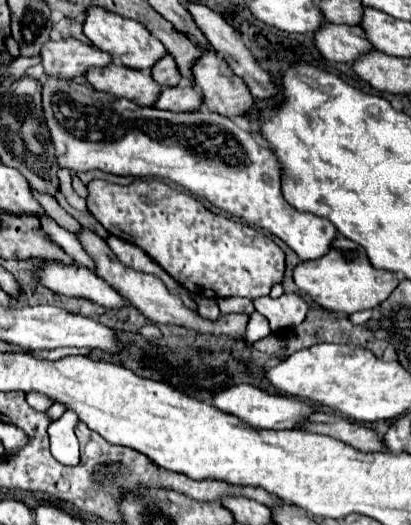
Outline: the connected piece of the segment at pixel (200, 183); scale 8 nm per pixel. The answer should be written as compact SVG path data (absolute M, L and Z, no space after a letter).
M46 76L42 82L42 108L46 116L46 126L56 150L56 162L60 168L72 172L104 170L120 176L134 178L160 178L170 180L190 194L206 198L210 204L238 216L242 222L264 228L274 236L282 238L302 262L322 258L336 240L336 226L314 214L298 212L282 196L282 166L272 150L264 148L250 132L238 128L230 118L202 108L198 112L176 114L158 108L144 108L132 102L118 102L120 98L98 92L90 84L78 84L74 80L64 80L56 76Z

